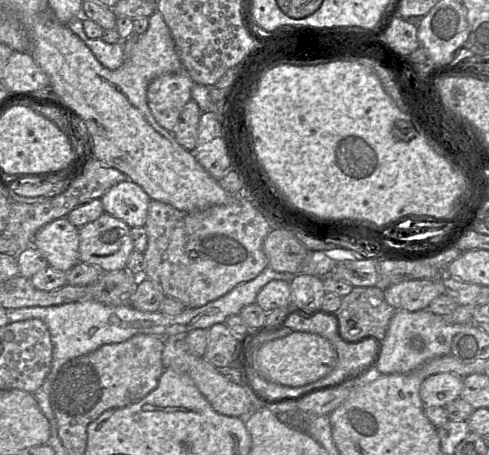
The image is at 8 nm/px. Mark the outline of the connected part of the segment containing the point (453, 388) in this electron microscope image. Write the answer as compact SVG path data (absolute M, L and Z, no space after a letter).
M444 372L428 376L422 382L419 394L424 406L445 407L460 397L462 389L462 377Z

